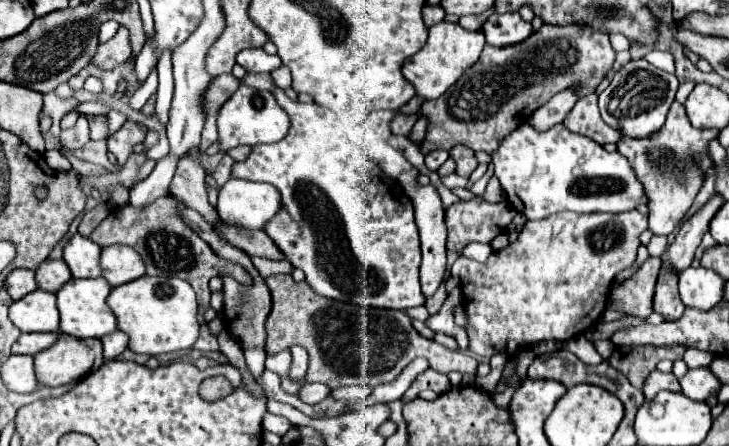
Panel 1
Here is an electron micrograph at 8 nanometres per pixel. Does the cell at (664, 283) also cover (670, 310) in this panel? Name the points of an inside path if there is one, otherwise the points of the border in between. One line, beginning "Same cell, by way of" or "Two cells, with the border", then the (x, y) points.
Same cell, by way of (664, 297)

